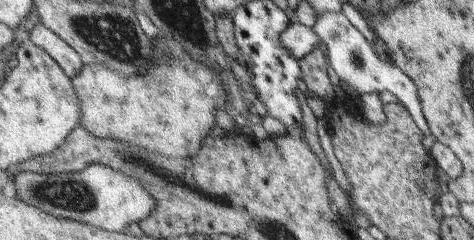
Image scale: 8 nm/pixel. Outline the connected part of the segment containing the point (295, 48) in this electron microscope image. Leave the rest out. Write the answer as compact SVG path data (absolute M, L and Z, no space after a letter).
M290 22L278 35L279 45L290 57L297 61L304 58L321 41L311 28Z

